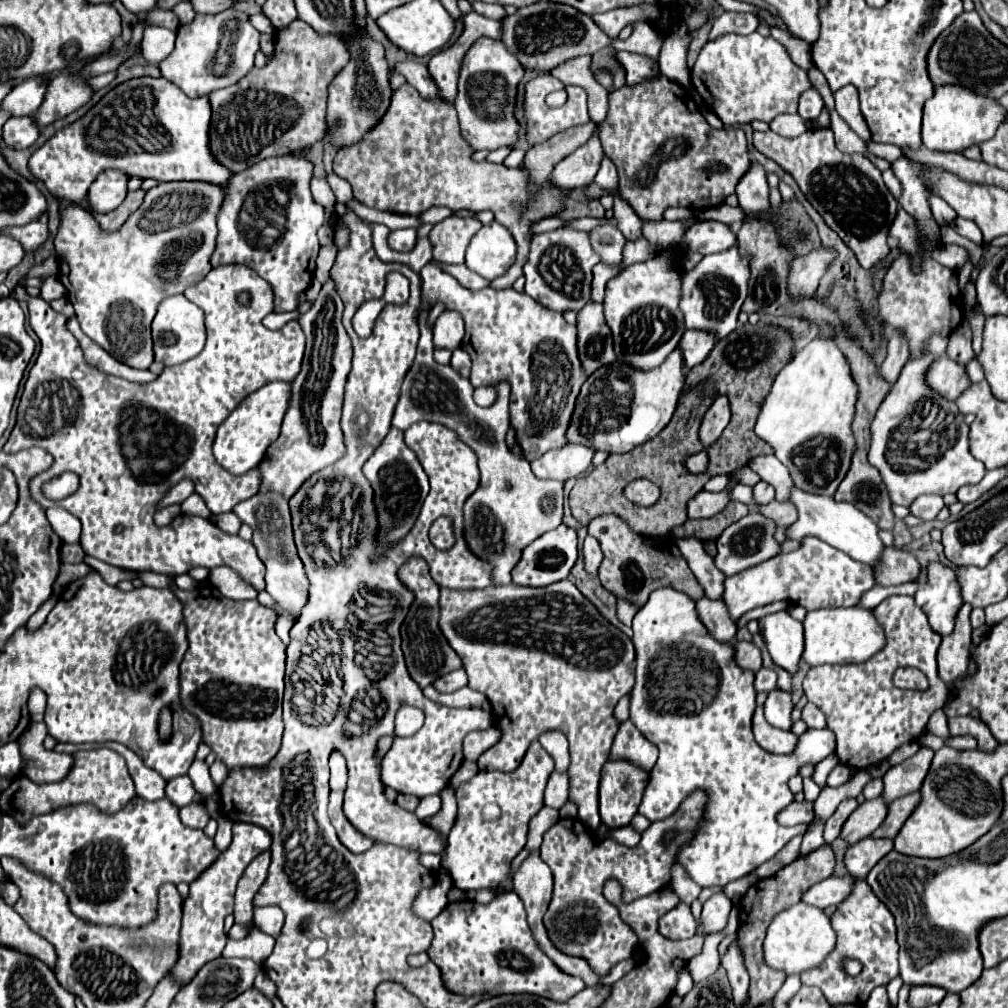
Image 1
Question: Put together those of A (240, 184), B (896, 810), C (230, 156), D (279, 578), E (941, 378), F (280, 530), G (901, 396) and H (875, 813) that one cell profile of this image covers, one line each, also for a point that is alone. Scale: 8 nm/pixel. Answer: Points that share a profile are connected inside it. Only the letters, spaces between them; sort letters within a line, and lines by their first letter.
A
B
C
D F
E
G
H

